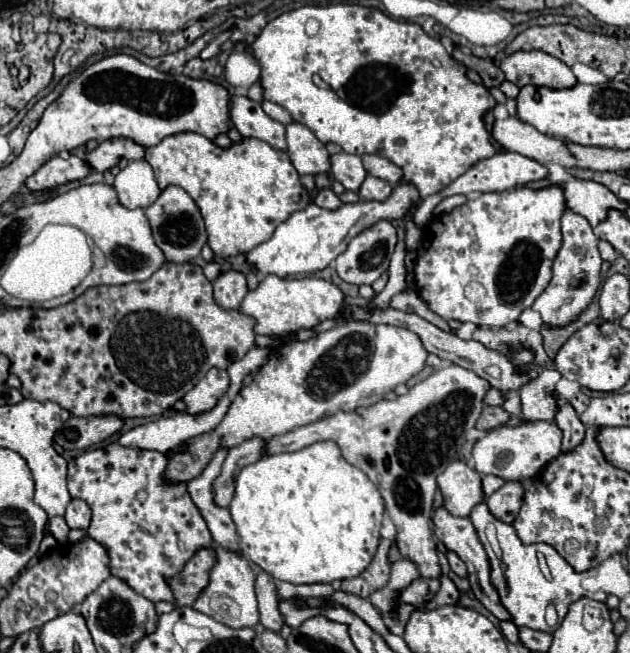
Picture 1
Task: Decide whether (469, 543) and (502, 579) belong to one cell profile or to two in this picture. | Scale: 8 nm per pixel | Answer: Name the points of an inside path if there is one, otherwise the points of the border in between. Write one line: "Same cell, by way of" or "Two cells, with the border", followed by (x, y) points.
Two cells, with the border (469, 517), (473, 526), (475, 526), (479, 540), (485, 547), (485, 552), (491, 563), (491, 582), (497, 588), (501, 604), (511, 614), (512, 621)

